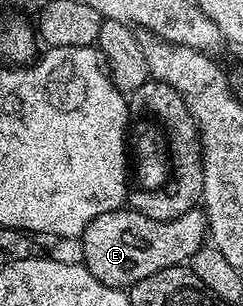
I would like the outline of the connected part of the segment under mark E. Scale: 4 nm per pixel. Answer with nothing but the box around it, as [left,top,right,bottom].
[82,208,208,288]

